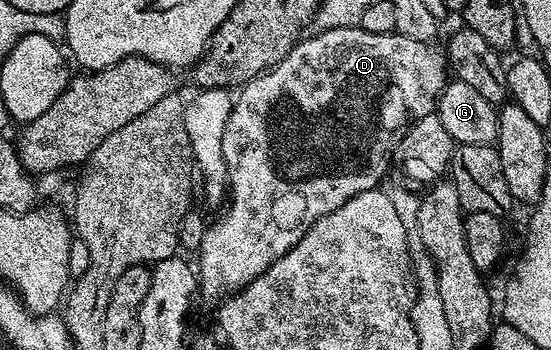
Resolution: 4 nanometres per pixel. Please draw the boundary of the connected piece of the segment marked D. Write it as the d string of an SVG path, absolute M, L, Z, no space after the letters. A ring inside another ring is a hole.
M341 27L340 29L325 29L316 32L316 37L304 36L277 63L272 69L255 77L238 90L231 106L229 123L225 123L225 135L221 139L221 151L225 151L225 163L227 164L227 179L229 182L229 196L225 201L223 214L211 221L206 226L203 237L198 238L197 250L199 249L199 265L197 264L197 289L200 294L207 297L219 297L226 299L232 293L238 293L252 281L261 276L281 255L285 255L297 244L329 211L337 211L341 203L349 203L353 195L361 195L361 191L369 191L380 184L379 180L387 173L387 168L393 165L395 144L400 137L425 115L436 112L439 94L449 80L449 64L442 48L434 49L434 44L418 41L417 39L405 39L400 33L374 33L358 27Z

